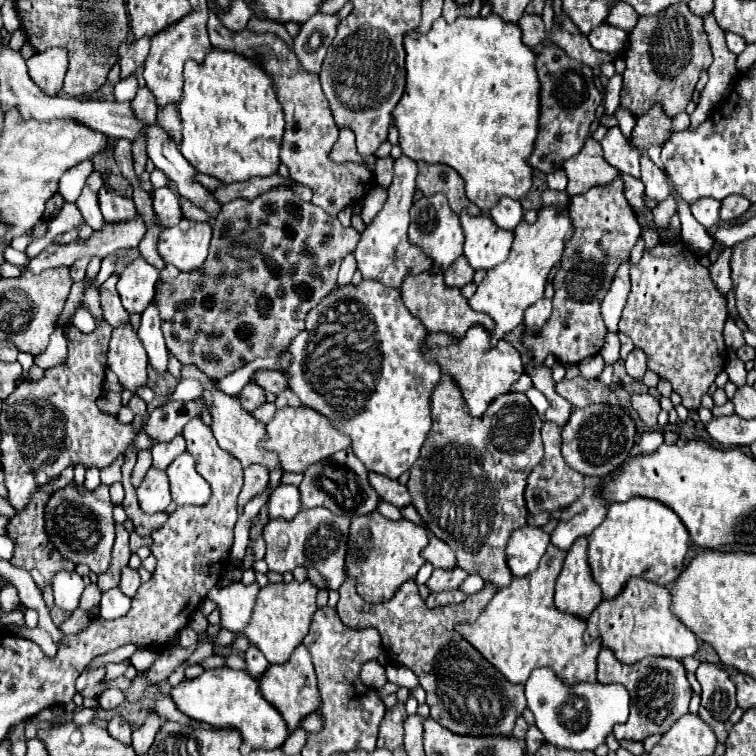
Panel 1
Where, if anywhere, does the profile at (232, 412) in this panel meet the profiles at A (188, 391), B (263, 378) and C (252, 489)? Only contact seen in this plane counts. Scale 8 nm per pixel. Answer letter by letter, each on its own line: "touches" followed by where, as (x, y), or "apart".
A: touches (199, 381)
B: apart
C: touches (257, 464)

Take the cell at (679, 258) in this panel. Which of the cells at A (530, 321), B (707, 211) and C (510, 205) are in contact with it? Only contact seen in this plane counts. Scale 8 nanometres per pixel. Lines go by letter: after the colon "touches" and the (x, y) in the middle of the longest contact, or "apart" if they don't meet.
A: apart
B: apart
C: apart

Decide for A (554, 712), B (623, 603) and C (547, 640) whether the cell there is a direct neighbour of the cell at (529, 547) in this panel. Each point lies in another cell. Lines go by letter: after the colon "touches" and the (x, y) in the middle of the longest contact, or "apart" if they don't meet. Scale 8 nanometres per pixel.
A: apart
B: apart
C: touches (536, 567)

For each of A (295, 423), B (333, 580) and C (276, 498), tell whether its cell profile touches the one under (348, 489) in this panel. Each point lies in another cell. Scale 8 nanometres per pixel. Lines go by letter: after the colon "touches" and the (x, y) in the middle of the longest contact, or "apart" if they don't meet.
A: touches (325, 458)
B: touches (327, 509)
C: touches (299, 497)

